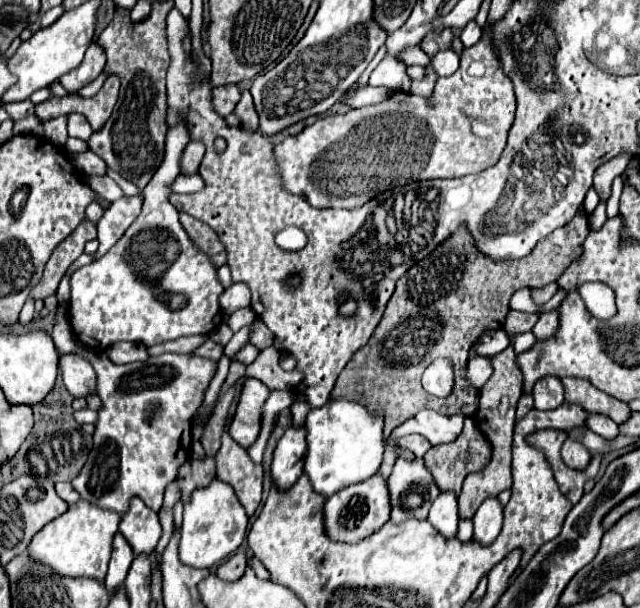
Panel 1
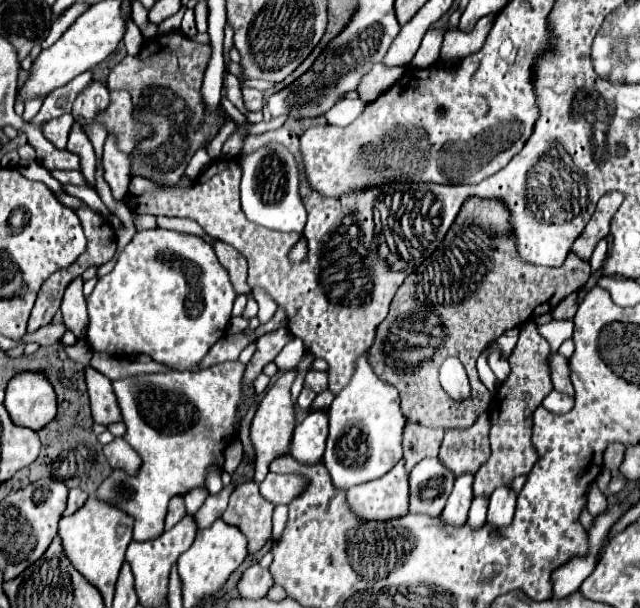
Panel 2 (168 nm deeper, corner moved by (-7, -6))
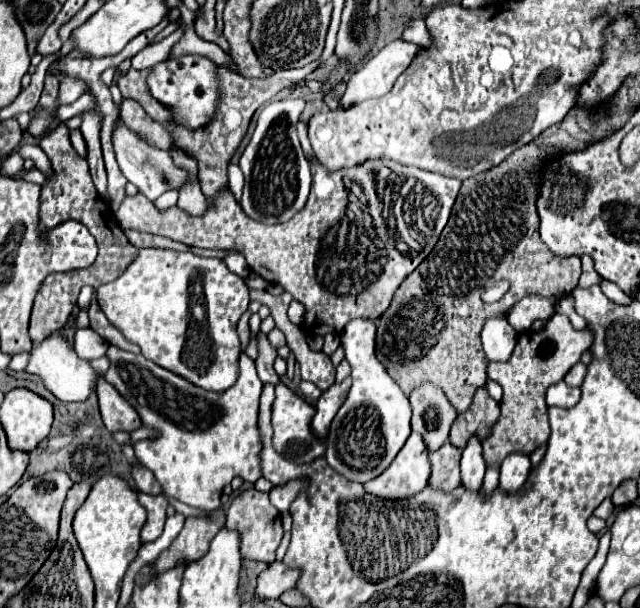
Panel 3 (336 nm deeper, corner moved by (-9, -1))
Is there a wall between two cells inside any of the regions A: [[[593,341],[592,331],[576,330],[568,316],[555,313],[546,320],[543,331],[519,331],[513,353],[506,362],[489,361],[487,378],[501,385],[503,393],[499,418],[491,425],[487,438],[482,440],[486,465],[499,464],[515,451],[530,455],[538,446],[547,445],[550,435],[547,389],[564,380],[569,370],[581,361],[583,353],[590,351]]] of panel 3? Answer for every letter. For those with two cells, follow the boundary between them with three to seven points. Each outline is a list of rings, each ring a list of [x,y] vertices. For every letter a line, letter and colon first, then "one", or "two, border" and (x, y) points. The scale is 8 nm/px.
A: one

